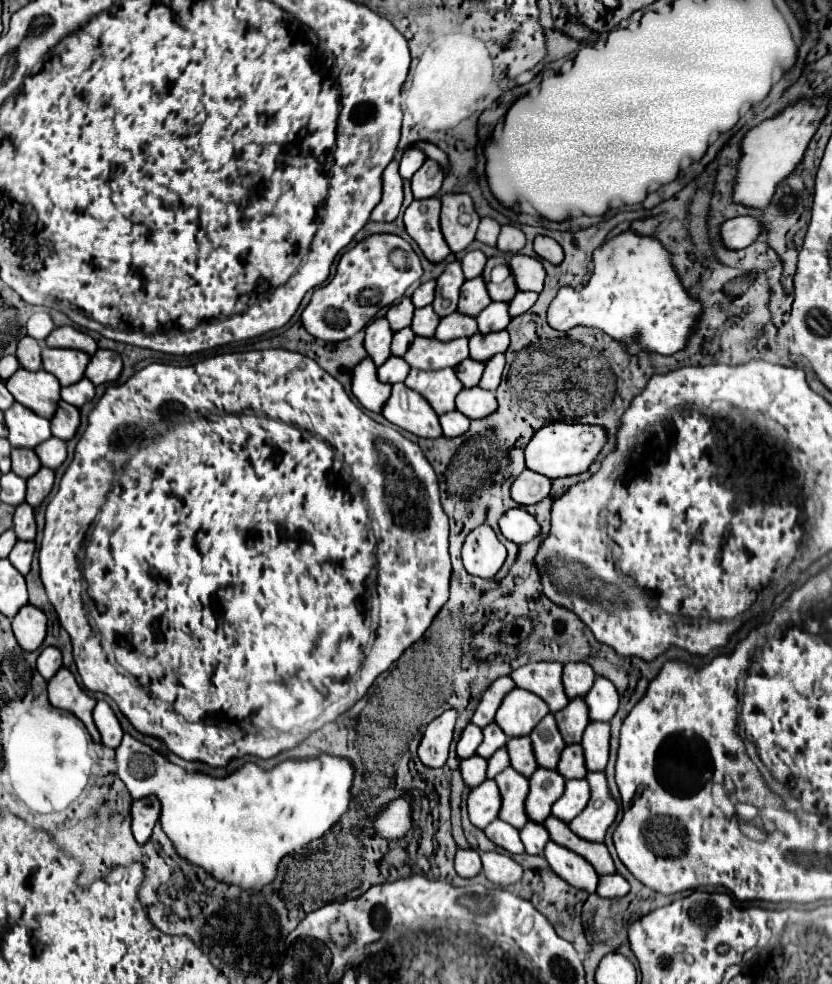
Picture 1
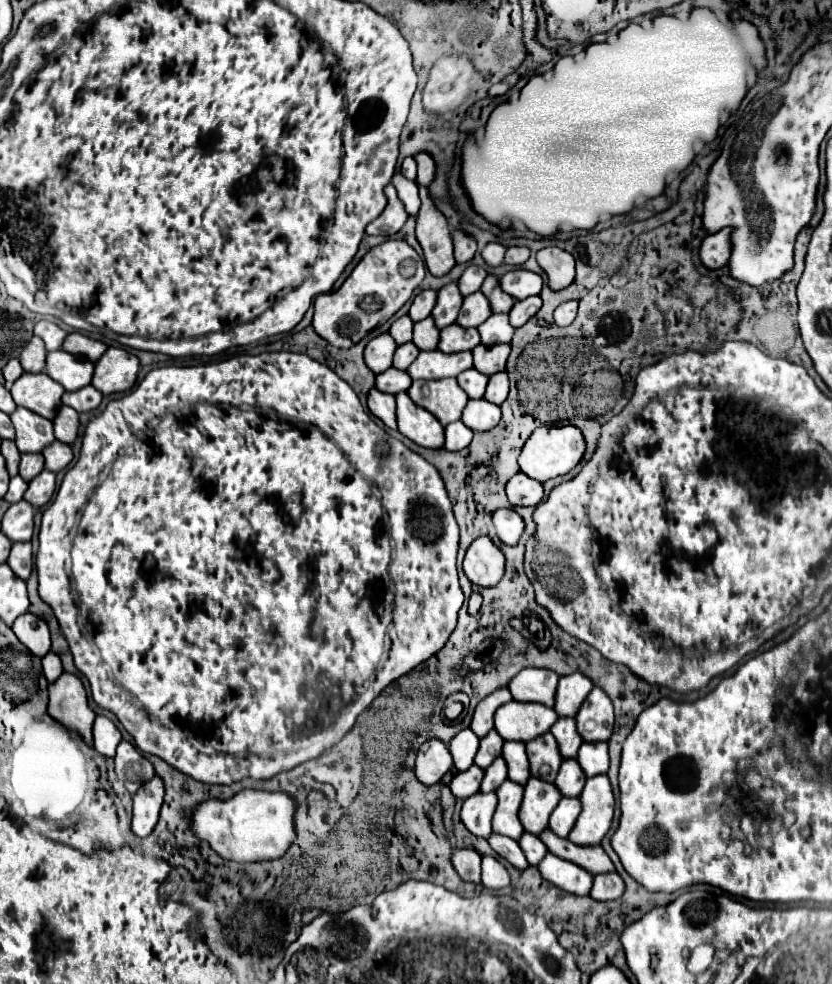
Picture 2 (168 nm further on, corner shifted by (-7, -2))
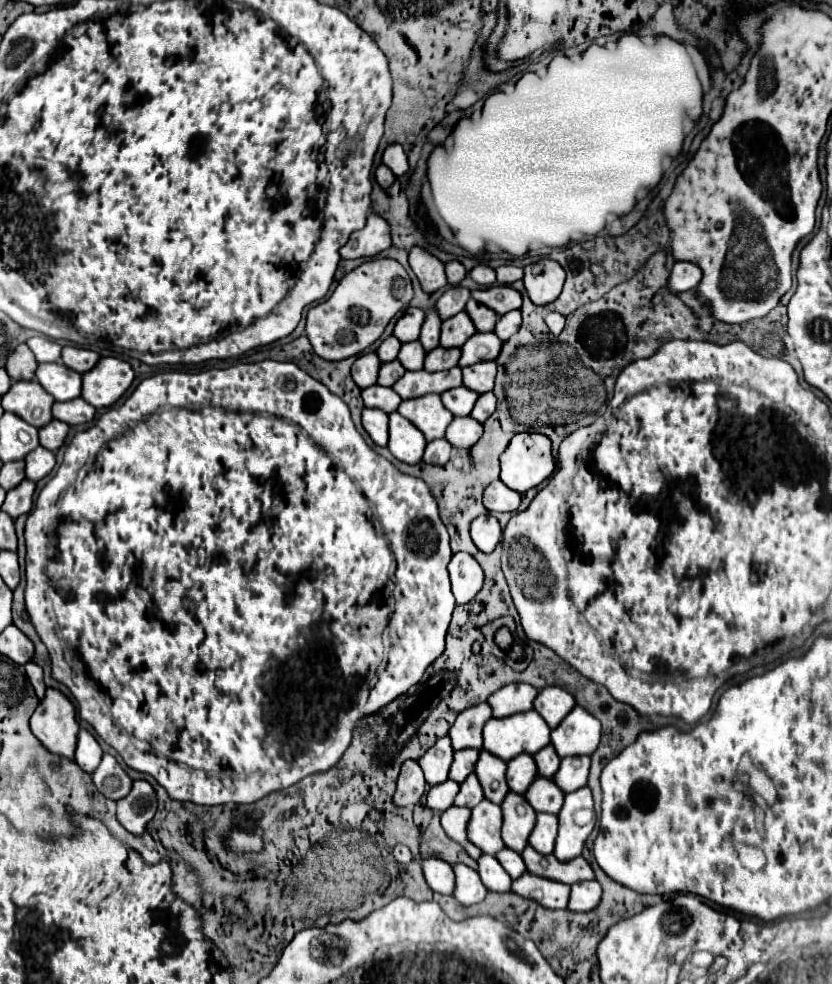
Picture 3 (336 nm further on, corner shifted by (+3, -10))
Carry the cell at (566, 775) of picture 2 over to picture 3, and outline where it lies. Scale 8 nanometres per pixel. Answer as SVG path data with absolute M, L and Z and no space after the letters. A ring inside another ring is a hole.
M535 778L523 798L533 806L535 812L557 814L563 806L563 792L549 778Z

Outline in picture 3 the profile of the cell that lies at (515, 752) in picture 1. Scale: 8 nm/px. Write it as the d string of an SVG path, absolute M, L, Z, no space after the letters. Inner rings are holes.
M485 750L479 752L477 764L475 764L475 774L477 774L477 780L481 782L485 798L491 800L493 804L499 804L505 798L505 794L509 792L507 782L505 782L505 770L507 770L507 764L501 758L497 758Z

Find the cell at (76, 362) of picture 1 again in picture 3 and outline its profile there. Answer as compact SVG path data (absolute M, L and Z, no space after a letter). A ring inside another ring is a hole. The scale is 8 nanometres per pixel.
M39 364L37 382L55 400L73 400L81 396L81 374L69 370L65 364Z

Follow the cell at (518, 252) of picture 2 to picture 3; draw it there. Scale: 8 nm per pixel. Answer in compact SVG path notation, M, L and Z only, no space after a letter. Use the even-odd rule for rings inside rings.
M501 266L501 268L497 268L497 284L499 286L509 286L515 280L521 280L521 278L523 278L523 270L517 268L517 266Z

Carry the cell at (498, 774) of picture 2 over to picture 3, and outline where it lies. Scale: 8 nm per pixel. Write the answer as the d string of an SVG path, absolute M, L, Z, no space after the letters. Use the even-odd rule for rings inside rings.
M469 774L469 778L465 778L465 782L461 784L461 790L459 790L453 804L455 806L465 806L465 808L475 808L481 800L483 800L481 784L479 784L475 774Z

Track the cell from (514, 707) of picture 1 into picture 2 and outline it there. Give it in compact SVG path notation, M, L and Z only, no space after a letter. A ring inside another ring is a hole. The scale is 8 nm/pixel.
M507 702L495 712L495 730L505 740L529 742L545 732L557 722L553 708L537 702Z

